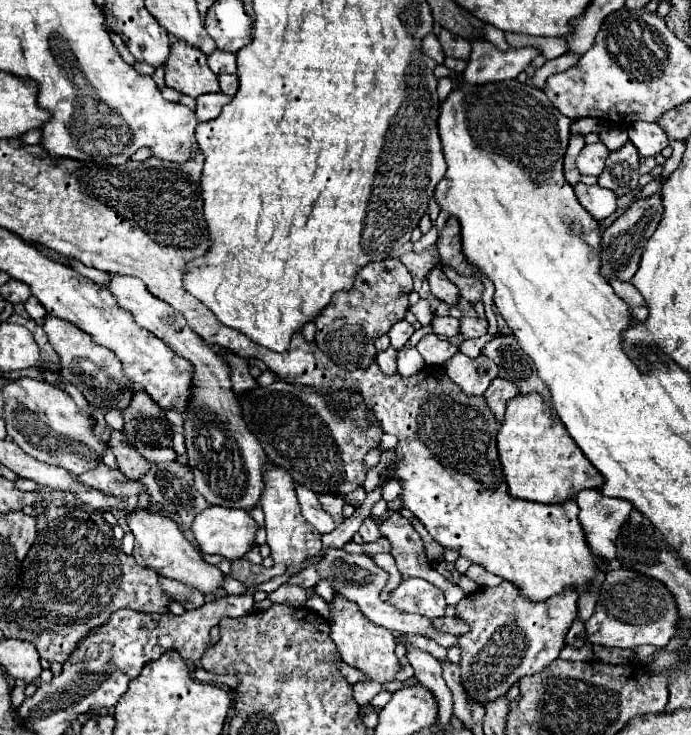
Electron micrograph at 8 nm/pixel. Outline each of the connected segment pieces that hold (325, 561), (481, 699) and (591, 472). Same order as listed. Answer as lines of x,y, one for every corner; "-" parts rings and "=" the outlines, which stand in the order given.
330,546
330,548
326,548
326,552
320,556
320,560
314,564
314,568
316,568
318,574
320,574
320,580
328,580
328,582
332,584
332,590
334,590
338,596
342,596
342,598
346,598
346,600
358,604
358,608
362,610
362,614
364,614
370,622
374,622
374,624
378,624
378,626
384,626
384,628
388,628
388,630
398,630
398,632
410,632
410,634
428,636
428,638
436,640
440,646
444,646
444,648
450,648
450,646
456,644
456,636
454,636
454,634
440,634
440,632
436,632
428,618
424,618
424,616
414,616
414,614
406,614
406,612
402,612
402,610
398,610
398,608
394,608
394,606
388,606
386,602
382,602
382,600
380,600
380,592
382,592
384,586
388,584
390,574
388,574
386,570
382,570
382,568
380,568
372,558
368,558
366,554
350,554
350,552
342,550
342,548
332,548
332,546
=
506,582
496,588
480,588
474,594
462,598
456,604
456,618
468,622
472,628
468,634
458,636
458,648
462,650
462,686
466,690
466,696
478,704
488,704
504,696
522,676
544,672
558,658
564,646
564,636
578,616
576,600
578,592
562,592
562,596
554,596
542,604
530,604
530,600
522,600
522,596
518,596
518,588
514,588
514,584
=
536,392
516,396
508,402
506,418
496,440
508,494
514,498
542,504
564,504
580,490
602,486
602,474
580,452
580,448
568,436
564,424
548,416
546,406

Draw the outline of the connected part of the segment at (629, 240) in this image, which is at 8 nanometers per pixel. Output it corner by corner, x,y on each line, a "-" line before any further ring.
660,194
648,196
648,198
640,198
636,200
620,218
616,218
604,232
602,232
602,268
600,274
606,280
632,280
632,276
638,270
640,264
640,256
644,252
644,244
648,242
648,238
654,234
658,222
662,218
662,200

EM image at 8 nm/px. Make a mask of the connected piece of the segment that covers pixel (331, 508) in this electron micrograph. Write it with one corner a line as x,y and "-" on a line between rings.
318,496
320,498
320,504
322,508
334,518
334,524
340,526
346,518
342,514
342,508
344,508
344,498
342,496

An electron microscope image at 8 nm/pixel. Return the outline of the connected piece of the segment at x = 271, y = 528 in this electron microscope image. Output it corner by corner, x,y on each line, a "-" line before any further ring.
268,464
266,468
266,488
264,488
260,506
266,516
264,528
268,532
268,546
272,550
270,558
276,564
284,564
288,568
300,566
322,550
322,540
320,540
322,534
314,532
314,528
310,528
306,520
302,520
296,492
294,492
294,482
290,480
290,476
286,476
286,472
282,472
282,468
274,468
274,464

